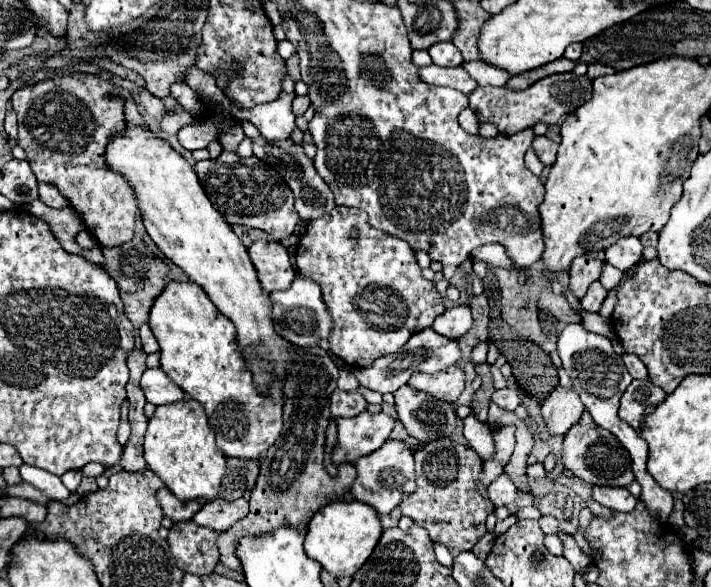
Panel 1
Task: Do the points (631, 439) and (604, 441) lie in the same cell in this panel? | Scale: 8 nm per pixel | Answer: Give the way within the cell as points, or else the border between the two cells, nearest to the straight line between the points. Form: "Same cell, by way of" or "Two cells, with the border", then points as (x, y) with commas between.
Two cells, with the border (586, 411), (591, 414), (593, 420), (601, 428), (612, 432), (617, 437), (617, 440), (627, 449), (632, 462), (631, 468), (635, 475), (635, 481)

